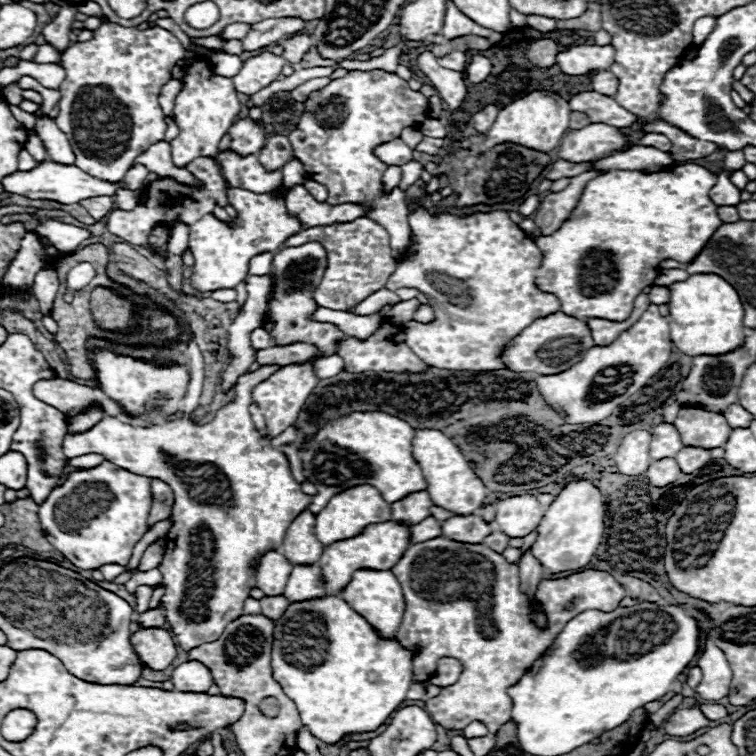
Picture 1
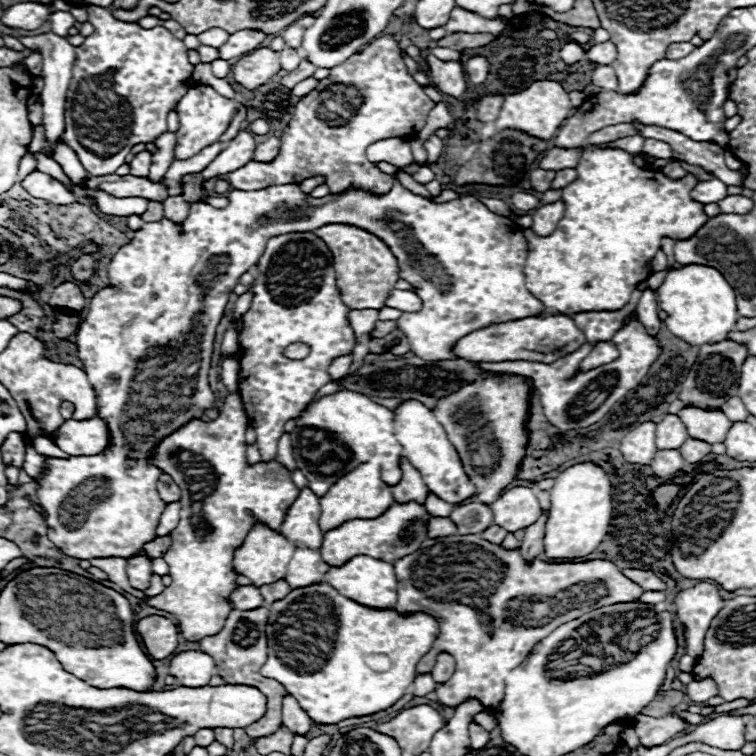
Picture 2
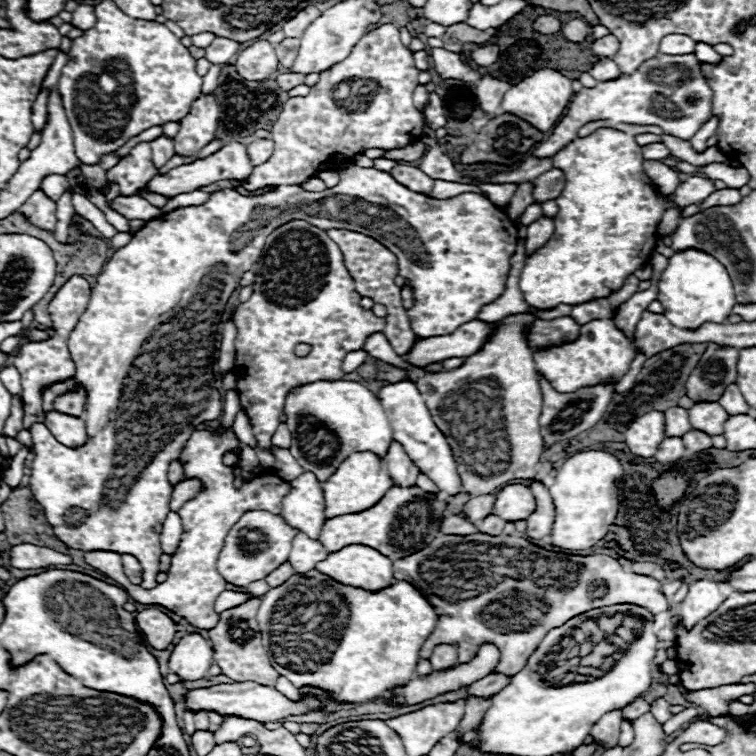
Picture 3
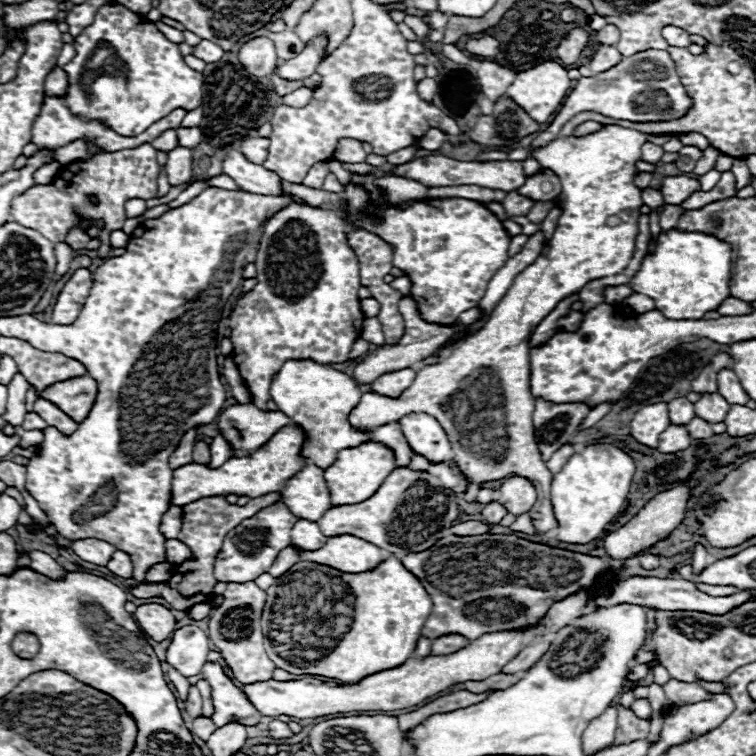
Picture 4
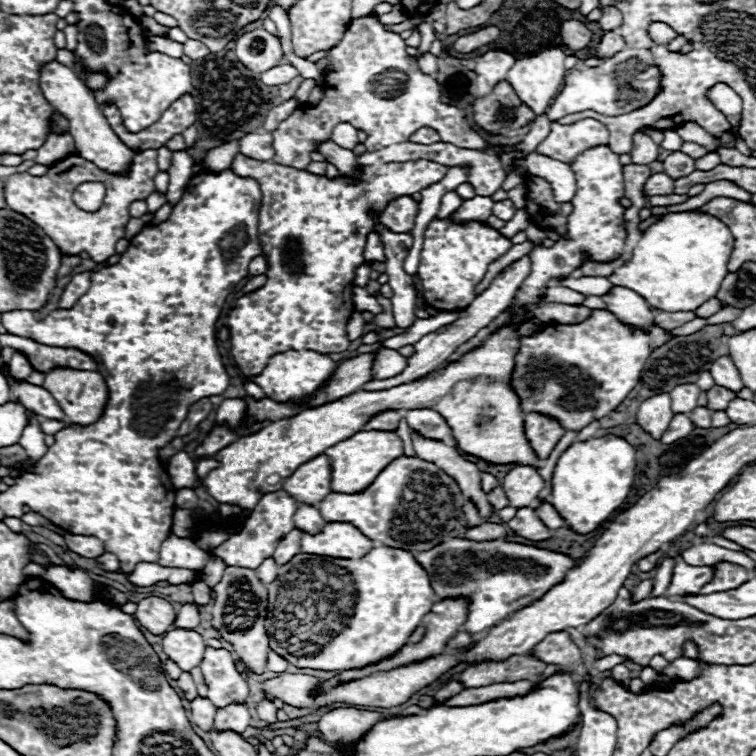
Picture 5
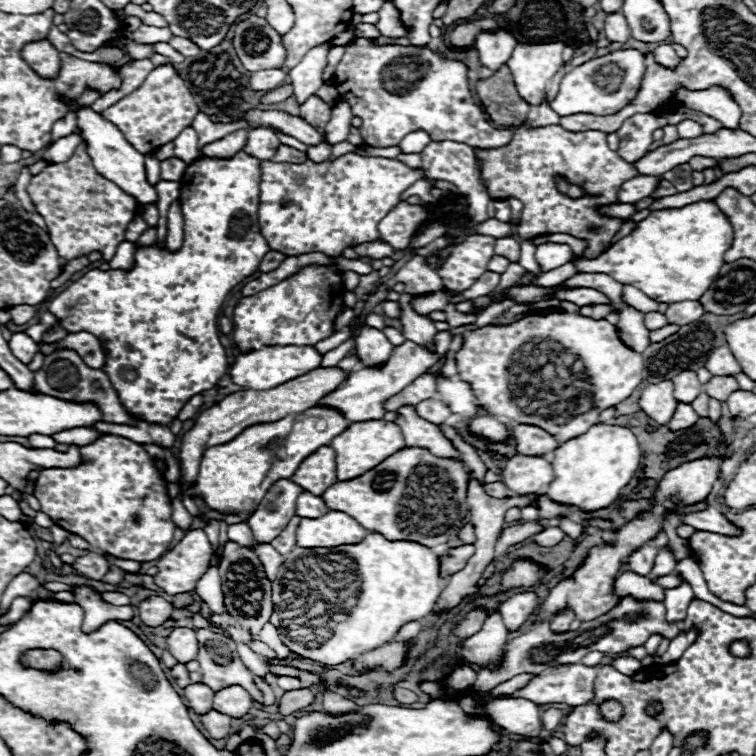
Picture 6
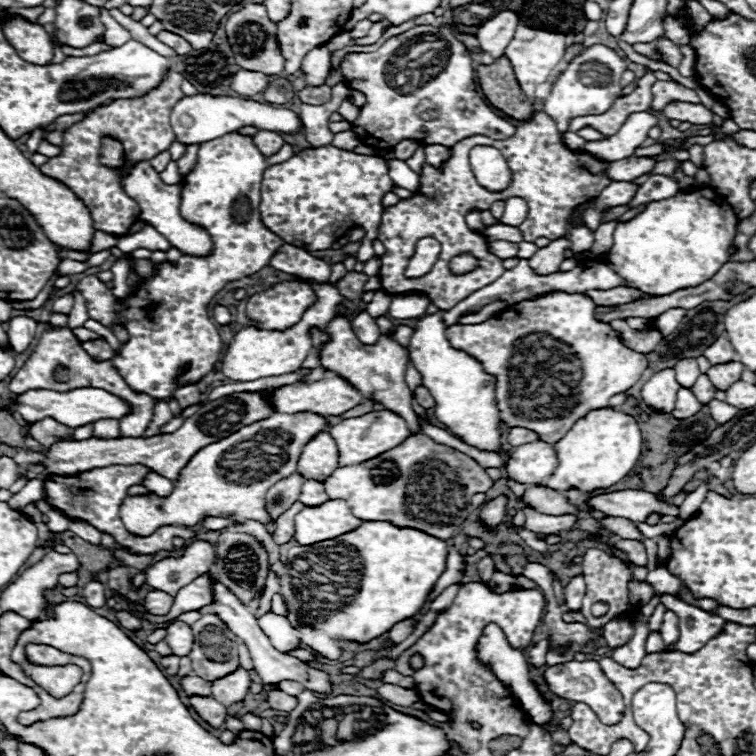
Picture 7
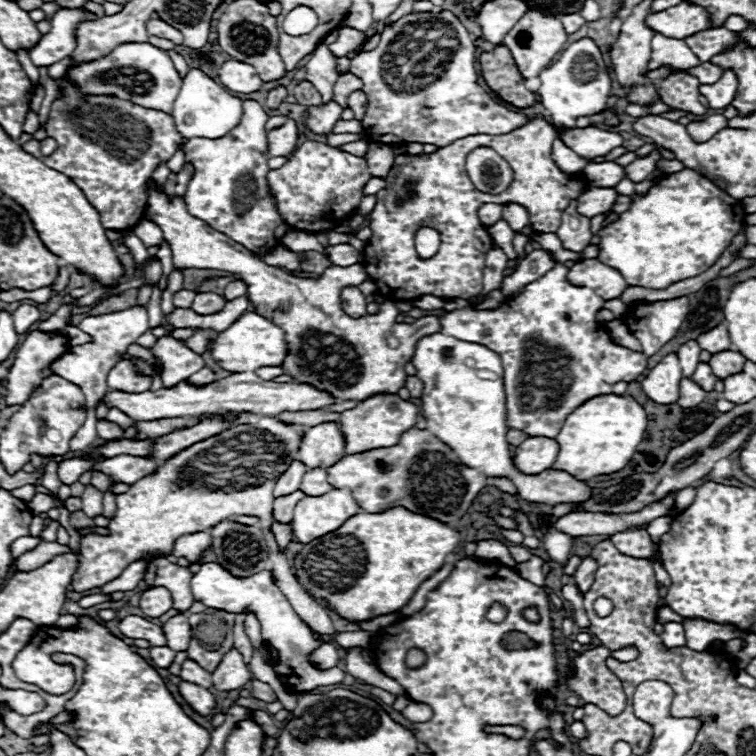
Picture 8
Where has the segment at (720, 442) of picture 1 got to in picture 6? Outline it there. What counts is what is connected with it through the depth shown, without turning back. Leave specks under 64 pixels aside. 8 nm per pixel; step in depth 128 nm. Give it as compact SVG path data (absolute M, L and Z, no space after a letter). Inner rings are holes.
M712 376L704 384L704 390L708 392L710 398L724 402L730 396L730 392L738 390L738 382L736 382L736 376Z

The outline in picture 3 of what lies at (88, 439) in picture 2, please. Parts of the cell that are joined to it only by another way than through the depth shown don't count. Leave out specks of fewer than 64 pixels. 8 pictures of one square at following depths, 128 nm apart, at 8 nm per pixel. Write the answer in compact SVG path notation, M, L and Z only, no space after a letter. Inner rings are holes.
M46 412L44 424L54 434L54 438L64 446L76 448L86 442L86 424L82 418L60 412Z

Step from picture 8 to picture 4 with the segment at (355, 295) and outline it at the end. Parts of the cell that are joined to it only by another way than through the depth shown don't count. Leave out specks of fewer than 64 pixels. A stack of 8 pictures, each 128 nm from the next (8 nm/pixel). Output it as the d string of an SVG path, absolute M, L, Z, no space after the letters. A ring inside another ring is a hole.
M418 366L410 368L400 368L394 372L386 372L382 376L378 376L372 382L372 390L378 394L384 394L391 398L399 397L402 392L409 388L412 380L416 376Z

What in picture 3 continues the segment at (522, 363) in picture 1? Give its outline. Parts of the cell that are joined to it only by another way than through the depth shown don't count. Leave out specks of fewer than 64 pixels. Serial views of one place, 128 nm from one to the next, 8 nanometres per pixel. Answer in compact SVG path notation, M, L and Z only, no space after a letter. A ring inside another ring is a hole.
M562 316L554 320L536 320L530 328L528 342L532 348L546 348L552 344L572 342L580 336L580 324L572 316ZM472 320L470 324L462 324L452 334L432 336L432 338L416 338L410 352L404 356L410 364L422 366L430 362L440 362L456 356L472 356L478 352L490 332L490 324Z

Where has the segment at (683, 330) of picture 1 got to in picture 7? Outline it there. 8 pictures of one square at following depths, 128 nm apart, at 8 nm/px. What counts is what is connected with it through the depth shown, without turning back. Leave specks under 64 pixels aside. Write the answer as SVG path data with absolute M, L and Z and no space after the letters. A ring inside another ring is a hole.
M710 186L688 192L680 190L672 198L648 202L646 210L636 214L632 220L618 224L612 234L614 246L610 248L608 256L604 256L604 262L608 262L614 272L618 272L626 282L640 288L642 292L652 296L664 296L676 292L678 288L690 288L710 280L710 276L714 276L720 266L728 262L728 248L734 240L736 226L736 212Z

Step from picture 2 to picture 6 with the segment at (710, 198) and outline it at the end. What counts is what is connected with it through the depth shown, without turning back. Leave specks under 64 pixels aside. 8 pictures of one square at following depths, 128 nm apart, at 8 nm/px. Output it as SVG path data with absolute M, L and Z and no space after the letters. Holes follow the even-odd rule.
M636 176L634 180L626 180L626 184L622 184L618 192L618 200L624 204L634 204L650 196L656 190L658 182L660 182L658 176Z

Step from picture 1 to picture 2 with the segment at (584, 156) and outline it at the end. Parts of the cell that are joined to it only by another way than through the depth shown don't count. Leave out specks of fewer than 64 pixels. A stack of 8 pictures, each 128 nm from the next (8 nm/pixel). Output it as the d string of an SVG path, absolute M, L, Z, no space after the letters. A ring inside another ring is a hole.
M628 136L628 138L620 138L620 140L616 140L616 142L610 142L610 144L622 148L622 150L628 150L628 152L632 152L632 154L638 154L638 152L642 152L644 140L646 140L644 136ZM552 148L546 150L544 156L538 160L538 168L546 168L546 170L562 170L562 168L574 168L578 164L580 158L580 148L572 148L572 150L562 150L562 148Z

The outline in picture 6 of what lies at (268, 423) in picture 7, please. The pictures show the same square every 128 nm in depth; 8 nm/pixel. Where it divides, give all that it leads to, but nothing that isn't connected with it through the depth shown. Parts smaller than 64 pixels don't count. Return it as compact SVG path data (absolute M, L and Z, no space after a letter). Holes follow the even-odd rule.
M308 408L276 422L254 424L242 430L230 444L208 448L202 454L202 466L192 492L206 502L206 508L220 514L238 514L246 520L276 480L290 478L306 456L320 446L328 446L330 440L346 428L348 420L330 408Z

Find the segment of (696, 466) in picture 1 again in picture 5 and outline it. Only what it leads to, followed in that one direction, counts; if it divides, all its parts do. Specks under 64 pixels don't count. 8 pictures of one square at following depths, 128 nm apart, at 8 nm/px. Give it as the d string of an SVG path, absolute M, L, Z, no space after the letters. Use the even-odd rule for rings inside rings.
M698 406L694 408L694 412L690 412L690 420L698 428L710 428L710 410L706 406Z

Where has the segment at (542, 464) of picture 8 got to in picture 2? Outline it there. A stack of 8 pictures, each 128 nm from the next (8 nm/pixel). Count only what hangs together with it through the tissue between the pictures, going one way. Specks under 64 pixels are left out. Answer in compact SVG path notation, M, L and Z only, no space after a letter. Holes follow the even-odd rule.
M524 486L506 490L488 506L492 508L494 524L506 528L508 532L516 532L520 528L530 526L542 514L534 490Z

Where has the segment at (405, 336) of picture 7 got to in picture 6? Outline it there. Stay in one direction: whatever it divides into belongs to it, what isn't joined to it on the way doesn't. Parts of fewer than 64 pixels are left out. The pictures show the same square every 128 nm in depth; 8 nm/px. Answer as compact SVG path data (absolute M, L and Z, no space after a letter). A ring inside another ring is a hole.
M438 332L436 334L436 354L430 354L426 348L420 348L418 344L406 340L404 344L400 346L394 346L394 358L388 362L386 368L382 370L368 370L368 368L362 368L358 372L350 372L346 382L336 388L334 392L330 392L330 396L324 396L322 400L318 400L318 406L328 406L328 408L334 408L342 414L346 414L346 418L350 422L360 422L360 420L380 420L384 418L384 408L382 408L382 402L392 396L392 394L398 394L400 390L404 390L414 378L418 378L420 374L424 374L430 366L434 366L450 348L450 342L452 342L452 336L448 332Z

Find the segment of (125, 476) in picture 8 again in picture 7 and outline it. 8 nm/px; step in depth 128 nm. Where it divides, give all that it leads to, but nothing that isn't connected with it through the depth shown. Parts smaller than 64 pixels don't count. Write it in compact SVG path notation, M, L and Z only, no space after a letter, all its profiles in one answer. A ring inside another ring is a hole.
M150 470L146 476L144 476L144 480L142 480L142 484L146 486L146 488L150 488L150 490L154 490L156 494L166 494L168 496L168 492L172 492L172 482L168 480L168 478L164 478L164 476L160 476L158 472L154 472L154 470Z

